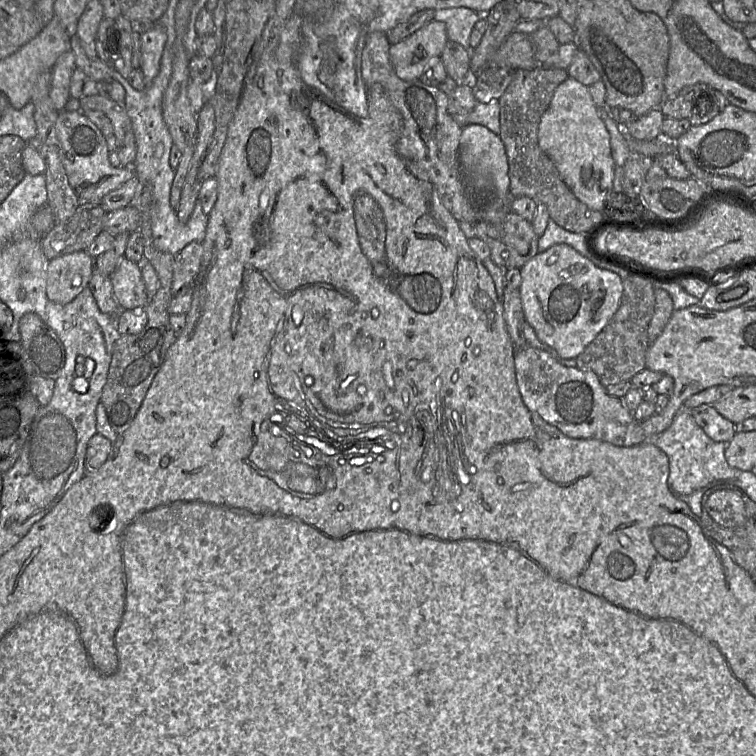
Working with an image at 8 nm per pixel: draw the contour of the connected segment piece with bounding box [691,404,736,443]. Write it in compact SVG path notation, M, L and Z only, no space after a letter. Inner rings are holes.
M710 404L692 409L691 414L706 435L715 442L728 443L736 433L735 424L724 418Z

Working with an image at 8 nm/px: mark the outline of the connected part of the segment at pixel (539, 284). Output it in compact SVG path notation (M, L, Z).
M556 244L551 246L544 252L537 253L533 258L531 258L520 268L520 273L521 284L518 288L518 291L520 294L525 322L534 329L538 339L541 342L553 348L559 354L559 356L564 359L576 359L577 356L584 351L587 345L592 342L595 337L602 331L602 329L609 323L609 321L619 308L623 292L622 279L620 278L620 276L614 272L596 267L590 259L582 256L570 245Z

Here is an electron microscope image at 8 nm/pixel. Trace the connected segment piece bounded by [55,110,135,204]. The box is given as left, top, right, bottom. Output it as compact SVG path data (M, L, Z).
M59 112L55 129L63 150L64 170L69 185L78 195L79 204L101 204L105 195L118 189L135 175L133 167L115 167L110 163L110 152L105 137L83 112Z

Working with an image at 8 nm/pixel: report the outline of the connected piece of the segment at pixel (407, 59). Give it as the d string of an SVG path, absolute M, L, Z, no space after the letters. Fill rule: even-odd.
M432 20L407 38L392 44L389 55L396 75L405 81L419 79L431 61L440 57L447 39L445 24Z

